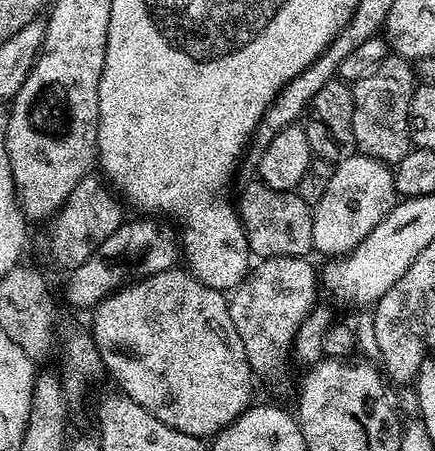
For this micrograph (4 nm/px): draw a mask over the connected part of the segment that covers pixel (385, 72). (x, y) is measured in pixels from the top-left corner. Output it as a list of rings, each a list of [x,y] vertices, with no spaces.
[[[387,56],[383,62],[376,64],[376,68],[372,68],[372,72],[368,72],[368,76],[353,83],[352,132],[357,153],[387,164],[397,164],[408,156],[412,149],[408,108],[415,85],[415,67],[407,59],[397,56]]]

